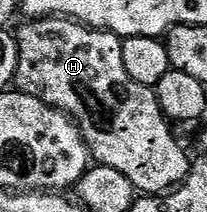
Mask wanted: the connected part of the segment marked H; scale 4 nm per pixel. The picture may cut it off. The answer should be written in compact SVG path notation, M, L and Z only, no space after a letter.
M50 16L43 20L29 20L21 29L16 29L17 49L19 50L19 62L17 63L16 87L20 91L31 94L35 98L39 98L43 102L47 102L47 106L57 108L60 112L64 112L66 116L77 123L77 128L81 131L81 136L85 139L85 144L89 147L92 159L96 161L100 167L110 168L111 170L119 170L119 174L123 174L131 183L138 193L145 196L164 196L173 191L174 188L185 183L191 171L191 159L187 153L181 149L179 141L173 137L171 121L166 116L165 111L161 108L161 103L157 100L157 93L152 88L143 86L139 82L135 82L131 78L131 74L127 74L127 66L123 64L123 40L122 37L116 36L113 32L107 32L99 28L89 28L85 24L78 24L76 20L70 20L63 16Z

